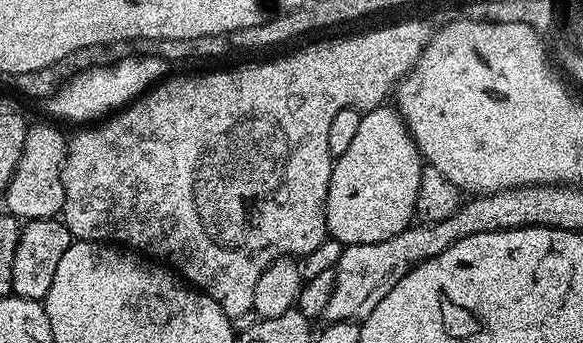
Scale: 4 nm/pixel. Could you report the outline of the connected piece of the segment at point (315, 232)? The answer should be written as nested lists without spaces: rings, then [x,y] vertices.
[[[410,19],[407,23],[394,23],[391,27],[378,27],[375,31],[366,31],[363,35],[350,35],[347,39],[330,39],[327,43],[318,43],[315,47],[306,47],[303,51],[298,51],[295,55],[290,55],[287,59],[274,59],[271,63],[254,63],[251,67],[242,67],[239,71],[214,71],[211,75],[186,75],[183,79],[174,79],[175,77],[167,77],[161,80],[157,85],[151,87],[145,94],[139,95],[137,99],[129,105],[124,106],[117,113],[111,114],[105,121],[99,122],[97,125],[87,126],[87,131],[78,131],[73,136],[69,136],[66,144],[66,160],[62,166],[62,184],[64,185],[64,205],[60,212],[60,218],[65,223],[66,228],[70,230],[71,236],[75,240],[85,241],[88,243],[105,243],[107,245],[126,245],[122,243],[131,243],[135,252],[141,253],[143,256],[149,257],[151,260],[157,261],[159,264],[165,265],[169,270],[177,273],[189,286],[206,292],[208,297],[212,297],[212,301],[216,301],[216,305],[220,305],[220,309],[224,309],[224,313],[232,321],[242,314],[248,314],[254,311],[253,297],[256,292],[256,283],[260,281],[263,273],[261,266],[254,267],[254,258],[267,247],[268,250],[278,250],[278,253],[286,253],[294,257],[296,255],[310,255],[322,242],[327,242],[328,232],[326,230],[326,202],[328,201],[328,185],[332,177],[332,169],[334,168],[335,156],[331,155],[328,149],[328,128],[332,126],[332,117],[336,117],[336,113],[340,113],[340,109],[348,109],[356,107],[363,112],[371,111],[373,107],[383,106],[387,102],[386,99],[391,98],[392,92],[397,88],[401,79],[405,75],[409,75],[417,65],[419,57],[422,55],[422,50],[426,44],[430,42],[432,31],[431,28],[426,28],[418,19]]]

